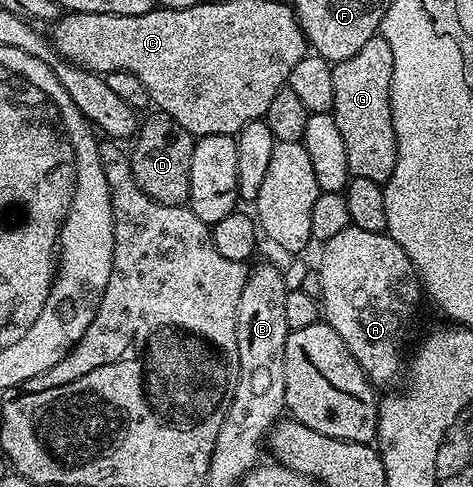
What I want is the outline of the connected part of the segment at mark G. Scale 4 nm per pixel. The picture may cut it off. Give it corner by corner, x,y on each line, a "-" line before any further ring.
376,36
368,40
348,60
333,63
332,85
336,88
336,100
332,111
336,120
336,128
340,128
340,136
344,136
344,148
348,152
348,168
355,178
376,180
385,184
392,176
392,168
396,168
396,128
392,124
392,104
390,89
392,88
392,48
388,48
388,40

